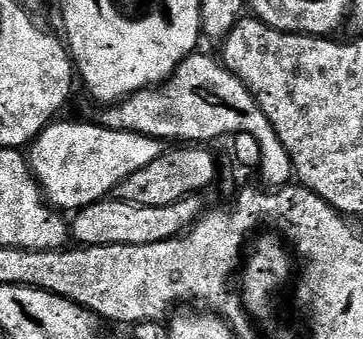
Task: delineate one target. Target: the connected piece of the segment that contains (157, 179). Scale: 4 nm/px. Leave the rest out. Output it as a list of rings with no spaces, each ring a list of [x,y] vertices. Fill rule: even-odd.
[[[171,147],[168,148],[160,157],[153,159],[149,167],[141,167],[141,171],[133,171],[129,179],[125,179],[114,191],[113,197],[116,201],[133,203],[141,207],[169,207],[169,203],[177,203],[186,197],[194,197],[202,194],[202,189],[207,189],[216,184],[217,178],[221,173],[221,166],[215,162],[215,157],[207,147]]]

